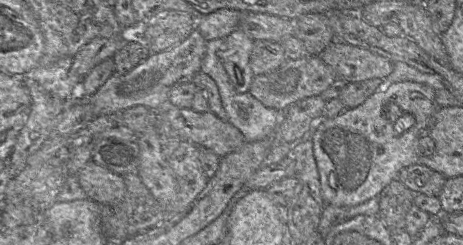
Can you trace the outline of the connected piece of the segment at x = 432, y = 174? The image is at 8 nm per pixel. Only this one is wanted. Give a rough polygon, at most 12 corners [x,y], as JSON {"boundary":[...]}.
{"boundary":[[425,165],[401,169],[413,193],[438,197],[447,178]]}

